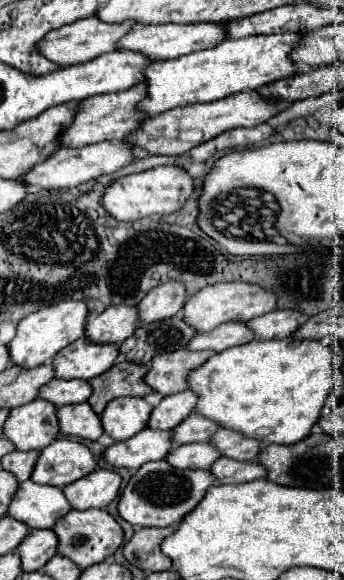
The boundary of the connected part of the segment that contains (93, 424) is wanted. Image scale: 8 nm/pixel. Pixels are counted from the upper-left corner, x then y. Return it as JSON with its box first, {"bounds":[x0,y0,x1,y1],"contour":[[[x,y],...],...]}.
{"bounds":[58,402,104,440],"contour":[[[88,402],[58,408],[58,420],[60,420],[60,432],[64,436],[98,440],[104,434],[102,432],[102,420],[90,408]]]}

